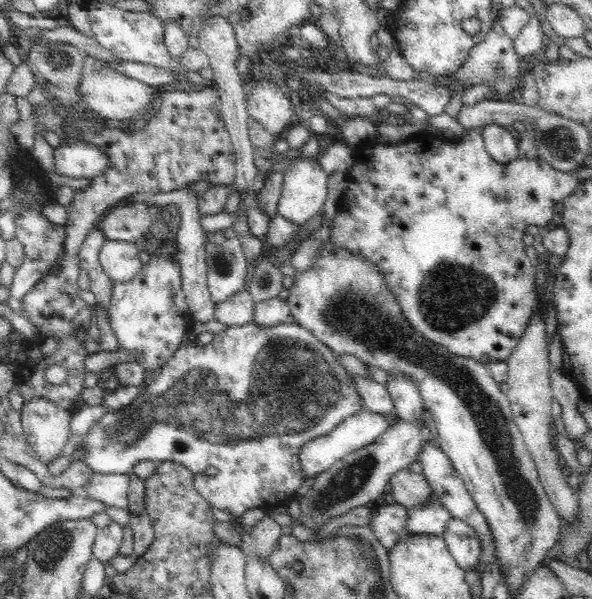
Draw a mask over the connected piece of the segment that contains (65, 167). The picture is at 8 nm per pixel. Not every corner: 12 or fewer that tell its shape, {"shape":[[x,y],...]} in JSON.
{"shape":[[83,142],[54,150],[49,172],[95,178],[109,164],[100,148]]}

